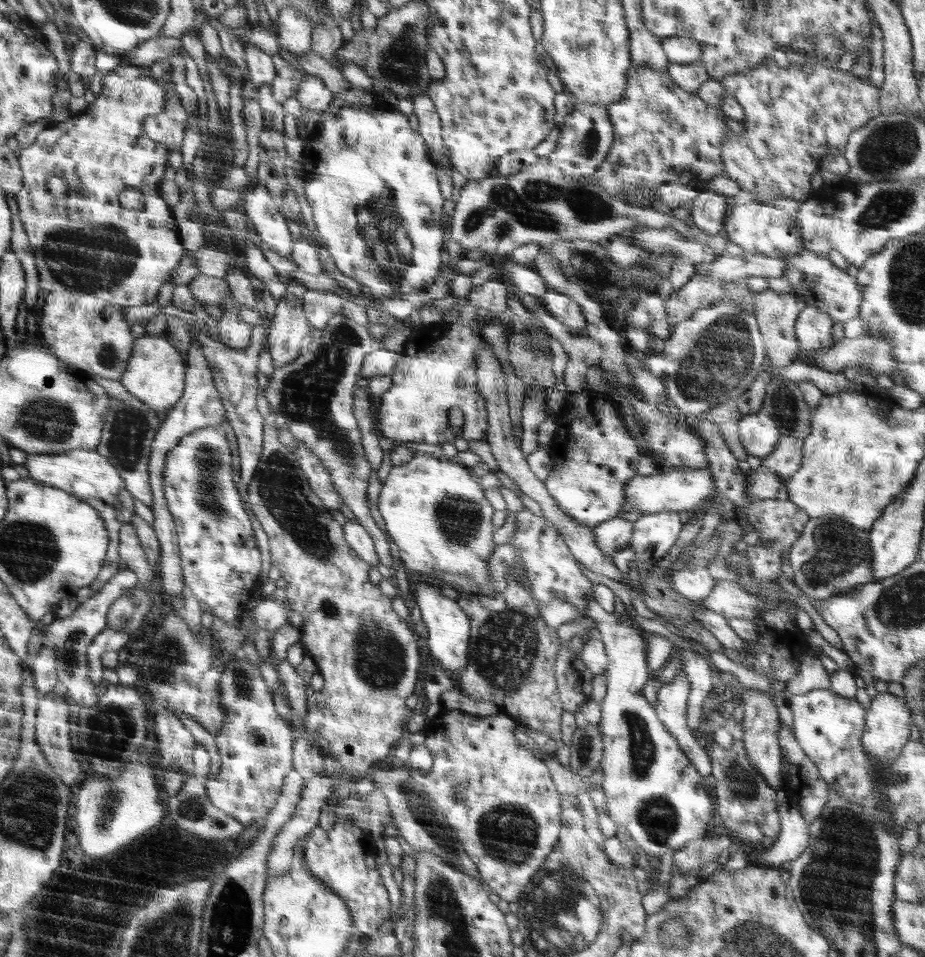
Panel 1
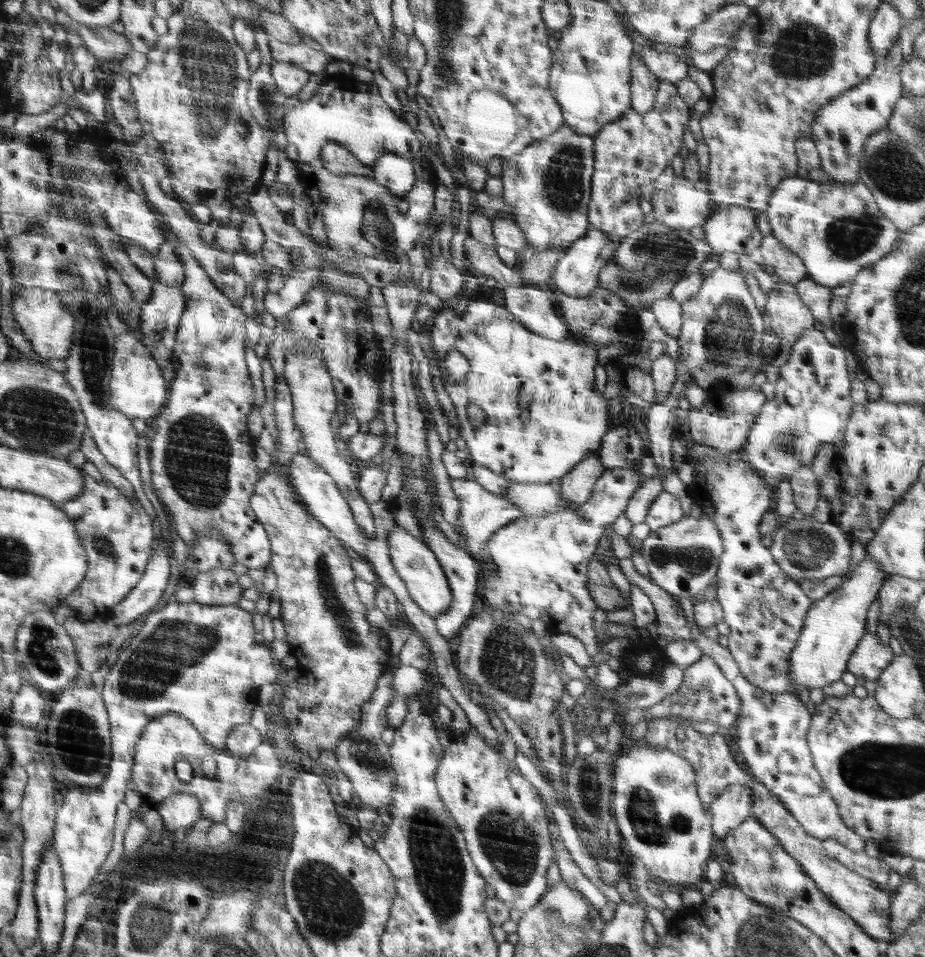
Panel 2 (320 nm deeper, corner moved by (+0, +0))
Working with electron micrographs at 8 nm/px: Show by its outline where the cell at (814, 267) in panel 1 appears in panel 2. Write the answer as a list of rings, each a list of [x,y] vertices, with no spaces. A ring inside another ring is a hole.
[[[774,235],[762,237],[757,254],[771,273],[777,274],[782,282],[788,282],[794,288],[800,280],[808,279],[804,263]]]

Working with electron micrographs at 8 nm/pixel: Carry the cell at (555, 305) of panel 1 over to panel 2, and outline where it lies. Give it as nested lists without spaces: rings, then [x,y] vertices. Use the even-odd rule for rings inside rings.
[[[590,227],[588,234],[575,240],[569,249],[557,260],[551,275],[552,283],[565,296],[588,298],[598,287],[598,277],[602,268],[611,262],[618,242],[610,240],[598,228]]]

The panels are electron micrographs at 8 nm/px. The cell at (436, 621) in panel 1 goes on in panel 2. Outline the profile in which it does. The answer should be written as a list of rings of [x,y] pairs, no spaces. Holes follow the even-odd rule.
[[[394,527],[389,532],[388,552],[396,569],[397,575],[405,582],[407,591],[412,600],[430,617],[436,618],[441,612],[448,608],[452,600],[452,593],[436,555],[428,548],[426,543],[412,536],[402,527]]]

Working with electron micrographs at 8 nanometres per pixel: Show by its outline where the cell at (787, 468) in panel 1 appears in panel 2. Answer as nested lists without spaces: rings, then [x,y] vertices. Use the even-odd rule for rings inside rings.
[[[703,456],[693,464],[695,477],[689,485],[694,501],[718,527],[723,542],[717,575],[717,600],[730,635],[728,651],[748,683],[765,692],[792,693],[790,654],[803,630],[808,609],[814,601],[804,594],[797,581],[790,579],[775,563],[761,541],[760,520],[775,497],[745,459],[729,463]]]

